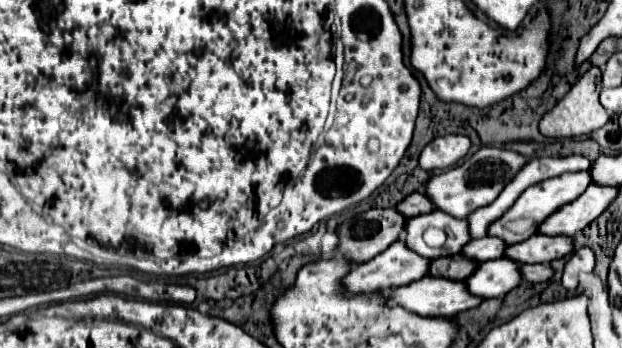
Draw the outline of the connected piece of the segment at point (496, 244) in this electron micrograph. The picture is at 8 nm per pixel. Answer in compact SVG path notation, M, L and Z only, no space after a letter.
M484 236L480 240L470 240L464 246L464 252L460 252L462 256L468 256L470 260L478 260L478 262L486 262L486 260L494 260L504 256L504 248L506 244L498 238L492 236Z

